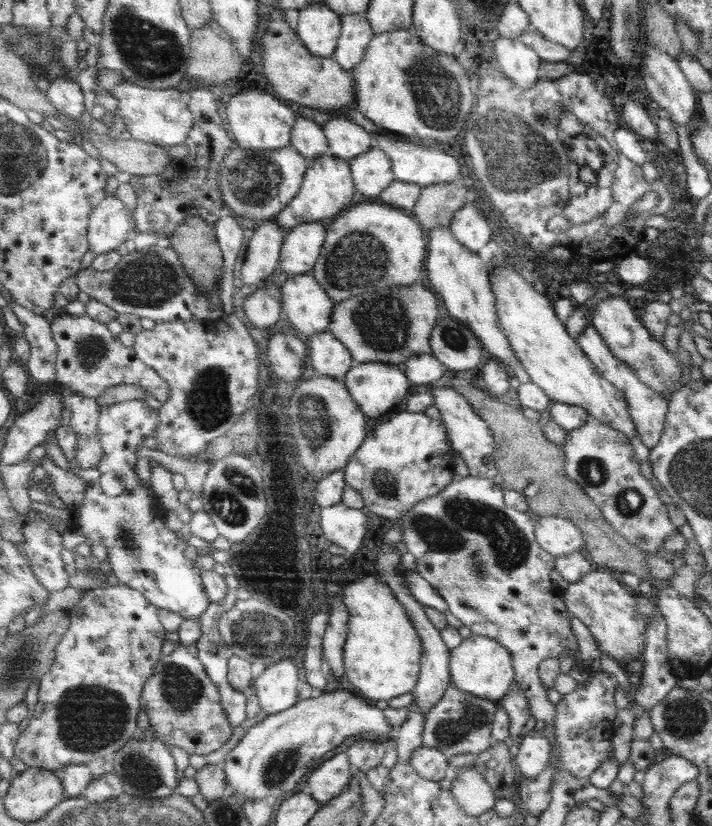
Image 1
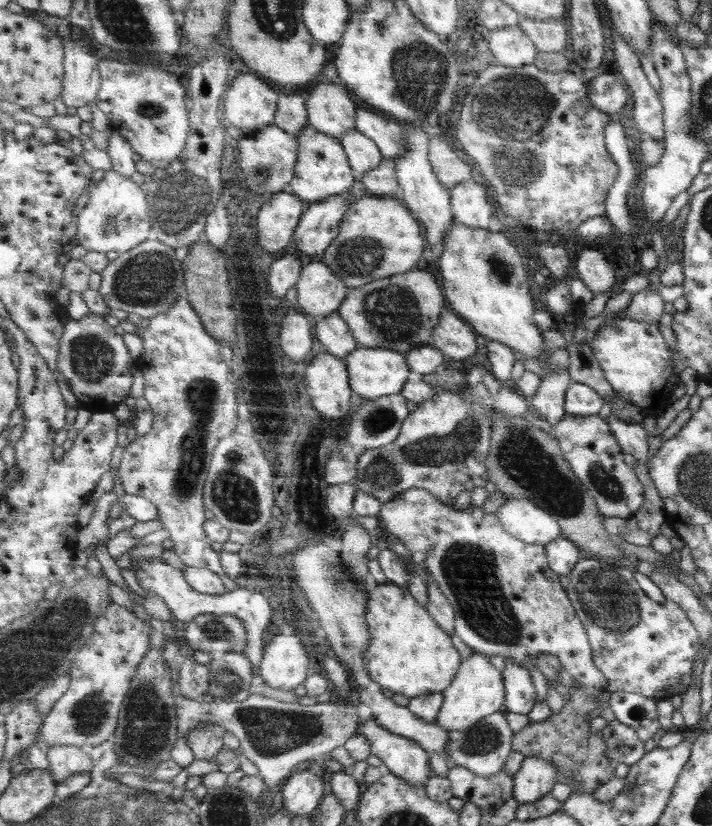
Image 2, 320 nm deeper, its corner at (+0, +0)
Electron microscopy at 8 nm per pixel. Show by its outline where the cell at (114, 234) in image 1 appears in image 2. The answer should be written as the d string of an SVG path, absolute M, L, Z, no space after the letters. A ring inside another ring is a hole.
M111 168L91 189L88 201L78 214L78 244L88 251L129 252L155 238L146 192L132 179Z

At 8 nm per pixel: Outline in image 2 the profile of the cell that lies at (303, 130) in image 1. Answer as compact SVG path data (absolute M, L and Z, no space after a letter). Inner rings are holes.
M280 96L275 125L285 129L288 133L299 136L300 132L309 124L306 96Z

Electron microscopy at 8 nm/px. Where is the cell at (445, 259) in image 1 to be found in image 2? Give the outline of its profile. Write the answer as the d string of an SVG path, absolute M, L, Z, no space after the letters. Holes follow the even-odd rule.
M404 124L403 127L408 151L395 161L397 178L403 188L401 200L407 204L407 208L410 208L419 220L423 221L423 226L427 228L427 238L431 248L442 251L446 232L455 222L451 190L438 179L438 176L435 176L434 168L429 160L431 136L427 136L427 132L423 132L421 128L413 128L409 124Z

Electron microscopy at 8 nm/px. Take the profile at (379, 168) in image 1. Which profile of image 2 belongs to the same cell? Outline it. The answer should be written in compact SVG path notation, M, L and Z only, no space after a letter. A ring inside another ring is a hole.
M351 129L337 139L346 148L351 168L359 174L375 170L384 160L384 154L377 143L357 129Z

